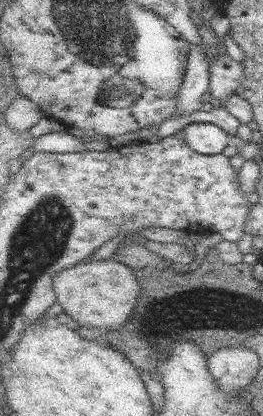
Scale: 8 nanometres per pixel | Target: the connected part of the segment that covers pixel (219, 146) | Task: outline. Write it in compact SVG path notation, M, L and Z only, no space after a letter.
M192 123L185 127L184 137L191 147L205 155L222 154L232 142L229 133L215 123Z

